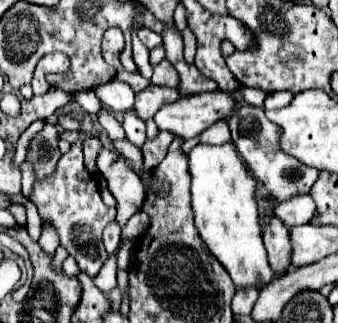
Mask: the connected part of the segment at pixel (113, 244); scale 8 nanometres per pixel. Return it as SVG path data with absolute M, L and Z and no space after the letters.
M117 220L109 222L109 226L103 230L103 242L105 242L105 248L107 248L109 254L113 254L113 250L117 248L119 234L121 234L121 228L117 226Z

